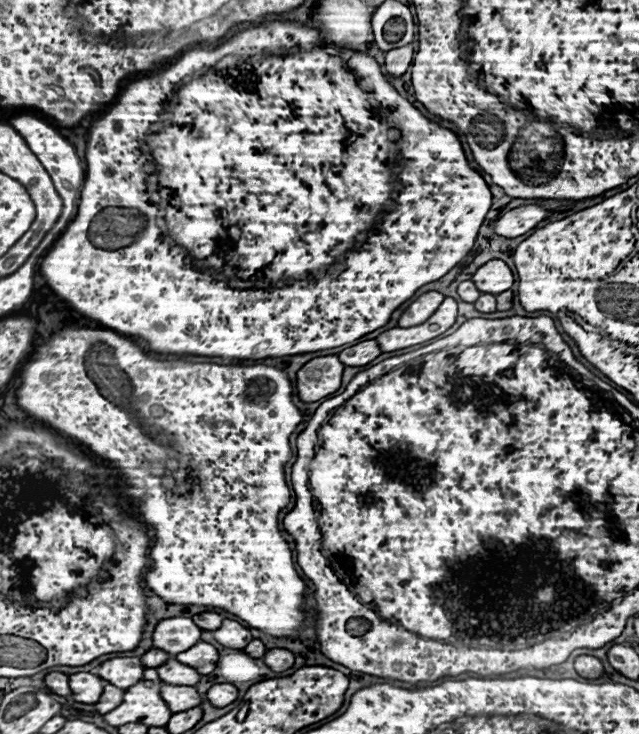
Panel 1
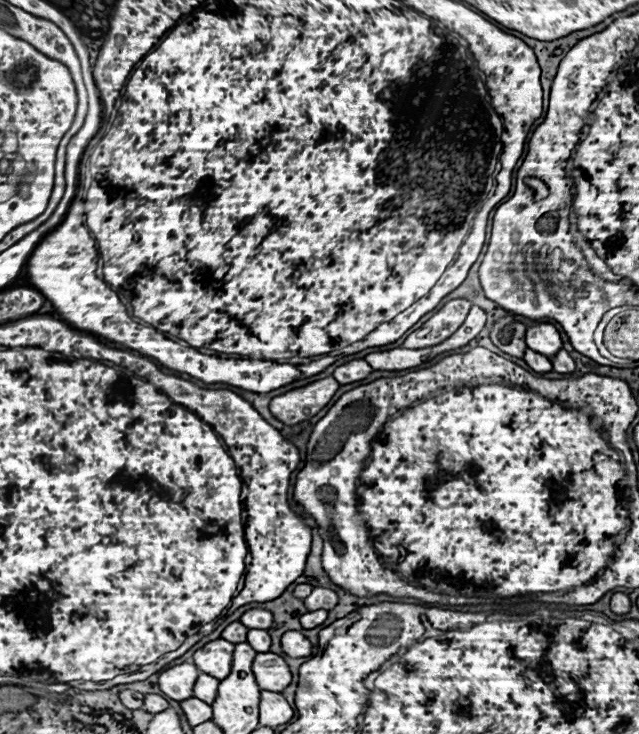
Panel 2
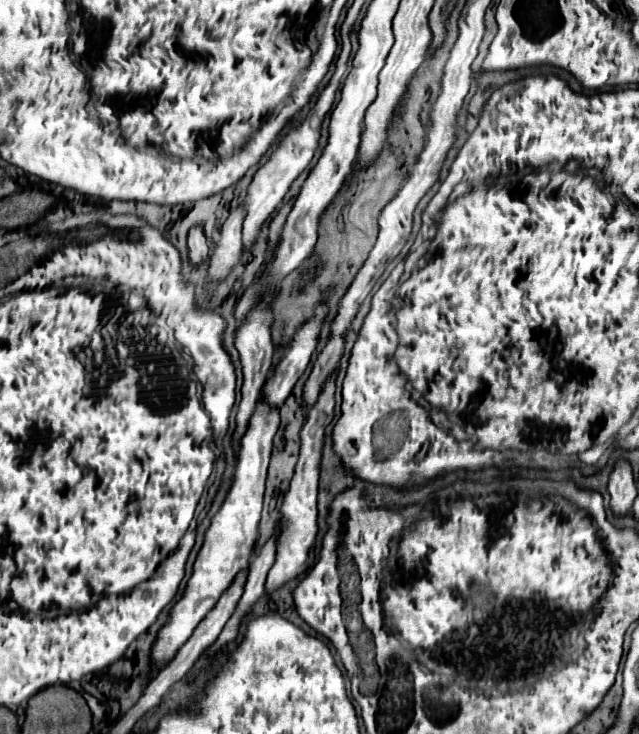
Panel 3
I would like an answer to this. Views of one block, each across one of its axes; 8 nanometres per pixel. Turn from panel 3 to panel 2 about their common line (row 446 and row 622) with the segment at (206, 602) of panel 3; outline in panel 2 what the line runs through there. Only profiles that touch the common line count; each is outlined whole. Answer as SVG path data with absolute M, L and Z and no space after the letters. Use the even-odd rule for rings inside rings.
M248 610L240 618L246 628L258 628L258 630L268 630L272 624L272 614L268 610Z

